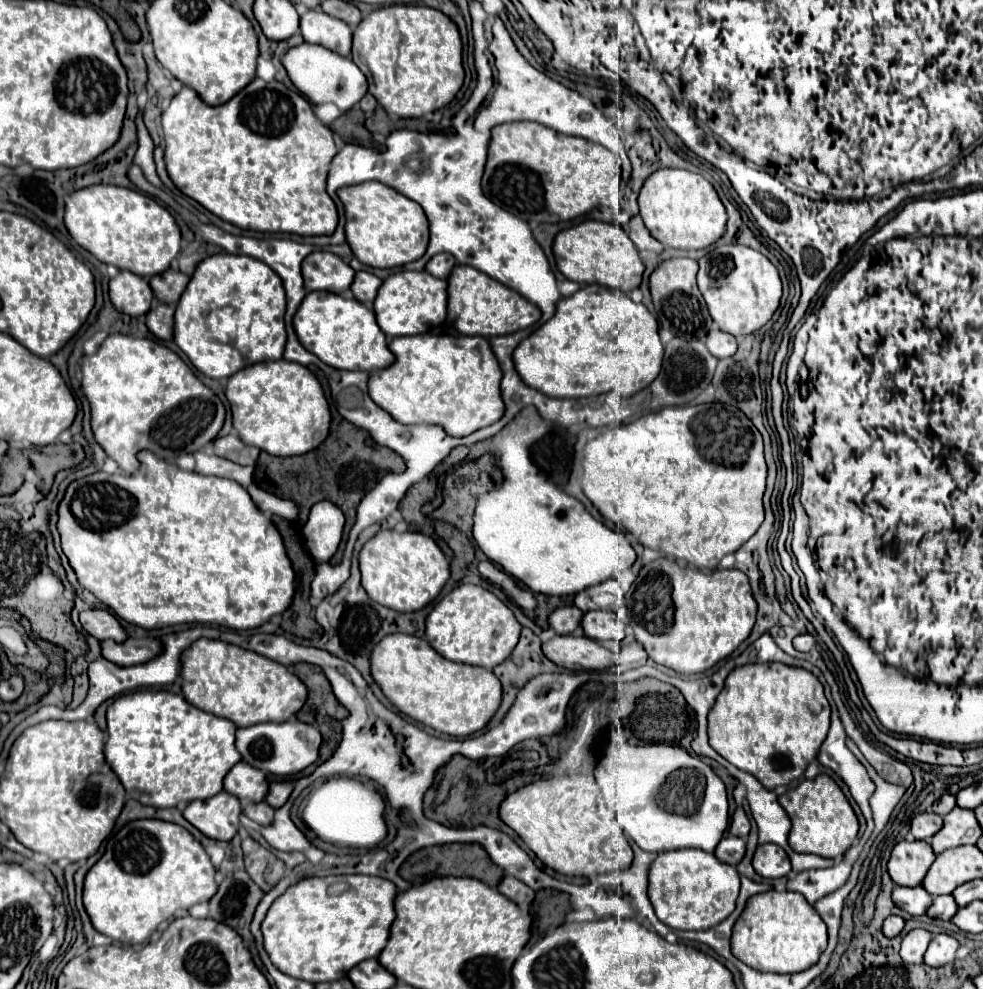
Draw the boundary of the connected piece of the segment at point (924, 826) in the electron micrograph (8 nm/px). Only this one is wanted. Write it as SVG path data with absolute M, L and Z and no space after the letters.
M918 814L912 820L910 832L916 840L928 840L942 828L942 818L938 814Z

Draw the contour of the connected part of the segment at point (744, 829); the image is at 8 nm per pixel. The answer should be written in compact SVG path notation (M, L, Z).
M736 808L732 816L732 824L730 824L730 834L738 838L746 838L748 832L750 832L750 822L746 818L746 812L742 808Z

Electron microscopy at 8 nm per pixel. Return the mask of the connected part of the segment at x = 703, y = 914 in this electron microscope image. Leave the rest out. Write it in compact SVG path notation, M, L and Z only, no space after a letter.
M698 848L662 852L648 870L648 898L660 922L672 930L706 930L722 922L736 906L740 876L734 866Z

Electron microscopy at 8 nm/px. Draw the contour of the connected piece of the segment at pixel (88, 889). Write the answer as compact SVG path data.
M134 820L106 840L102 858L88 870L84 878L84 908L100 934L122 944L142 944L176 910L188 910L198 902L208 902L216 890L214 874L206 850L188 830L164 820Z

